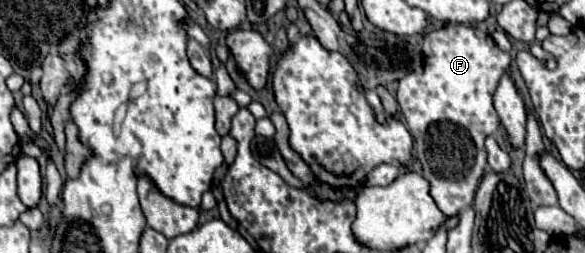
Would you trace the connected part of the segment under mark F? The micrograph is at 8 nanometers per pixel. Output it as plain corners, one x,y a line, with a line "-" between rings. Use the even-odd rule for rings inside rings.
446,24
440,30
430,32
424,38
422,52
426,64
422,72
412,72
400,80
398,104
406,118
408,130
414,138
414,148
422,164
422,176
430,182
430,196
446,218
458,214
460,208
472,206
476,186
486,170
486,148
484,136
490,136
498,126
498,114
492,106
492,94
498,86
500,76
508,70
510,56
502,52
490,34
462,24

